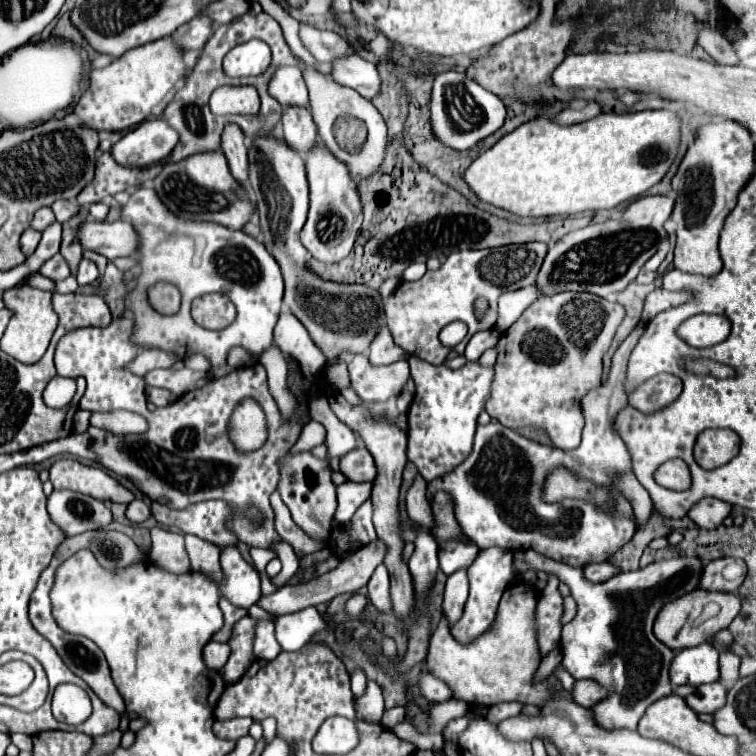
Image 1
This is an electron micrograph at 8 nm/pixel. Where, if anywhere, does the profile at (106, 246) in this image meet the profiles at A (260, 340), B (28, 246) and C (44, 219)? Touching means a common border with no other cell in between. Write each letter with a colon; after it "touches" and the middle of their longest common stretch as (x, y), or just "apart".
A: touches (134, 232)
B: apart
C: apart

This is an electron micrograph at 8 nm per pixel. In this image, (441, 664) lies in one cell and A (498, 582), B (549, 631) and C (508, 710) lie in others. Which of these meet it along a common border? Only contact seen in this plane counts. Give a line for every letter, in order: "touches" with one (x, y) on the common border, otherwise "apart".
A: touches (493, 622)
B: touches (534, 628)
C: touches (506, 701)

